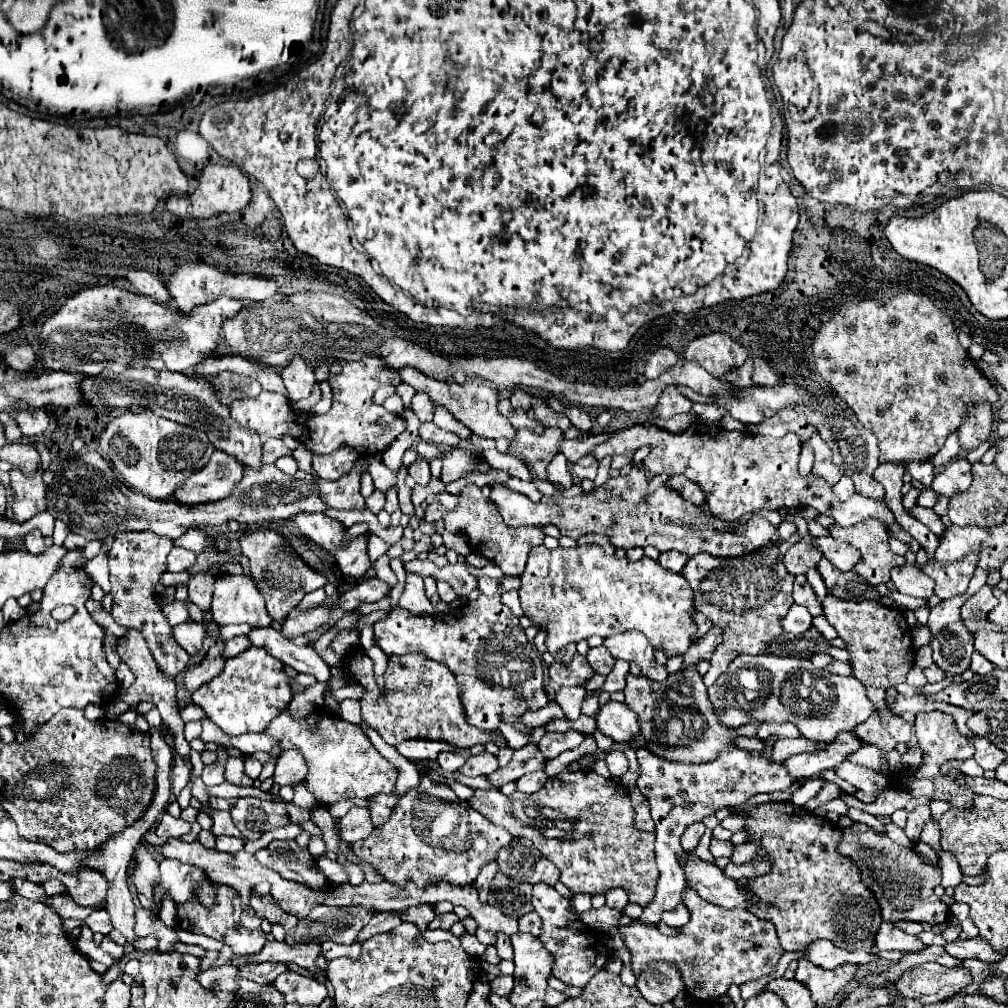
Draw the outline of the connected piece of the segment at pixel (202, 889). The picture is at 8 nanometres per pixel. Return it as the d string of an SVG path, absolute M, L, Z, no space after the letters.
M162 860L160 882L156 886L156 900L162 900L166 892L172 894L176 904L198 896L202 904L210 906L216 894L216 886L208 880L206 872L196 866L182 864L178 860Z

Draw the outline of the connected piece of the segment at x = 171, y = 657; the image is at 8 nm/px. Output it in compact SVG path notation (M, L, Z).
M150 530L118 532L110 544L110 584L114 594L112 618L124 627L138 628L150 646L160 670L168 676L178 676L180 666L186 666L190 656L178 648L178 642L172 636L172 626L168 624L156 594L156 584L166 572L166 558L172 546L174 544L170 538L162 538Z

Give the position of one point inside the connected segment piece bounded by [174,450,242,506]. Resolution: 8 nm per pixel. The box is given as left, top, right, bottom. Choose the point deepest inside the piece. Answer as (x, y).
(222, 473)

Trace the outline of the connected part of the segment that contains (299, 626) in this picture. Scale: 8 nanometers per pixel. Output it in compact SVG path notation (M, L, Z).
M320 604L316 608L294 608L286 622L282 624L282 634L284 636L300 636L300 634L308 634L308 632L314 632L322 626L326 626L330 622L330 606L326 604Z

